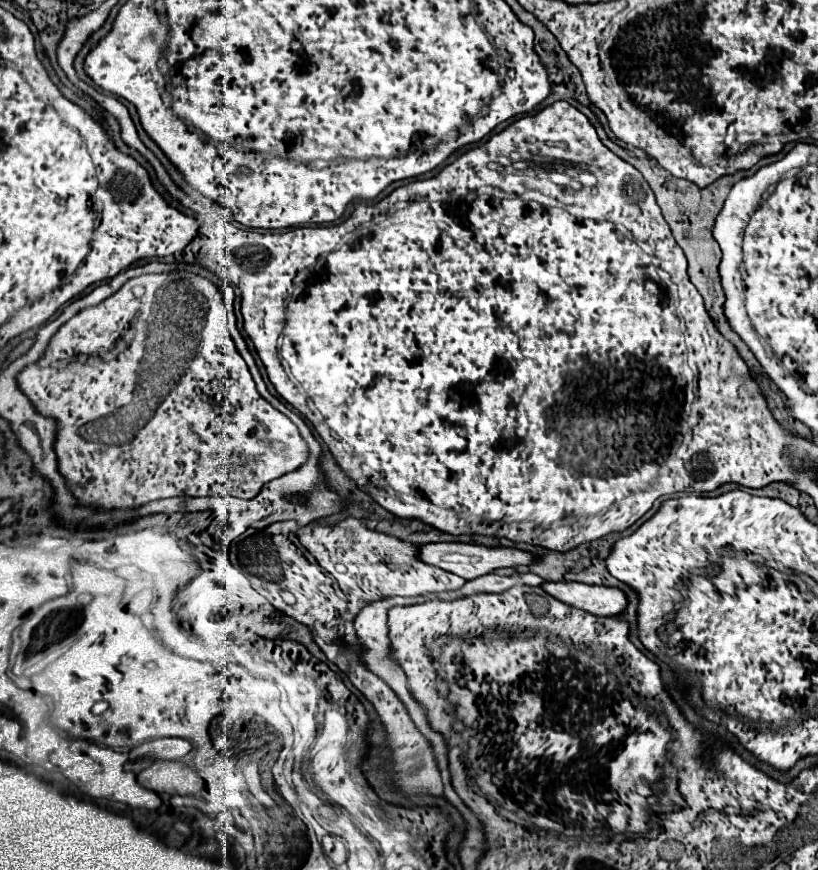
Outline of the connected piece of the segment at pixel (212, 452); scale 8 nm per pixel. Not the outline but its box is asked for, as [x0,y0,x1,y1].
[18,272,306,508]

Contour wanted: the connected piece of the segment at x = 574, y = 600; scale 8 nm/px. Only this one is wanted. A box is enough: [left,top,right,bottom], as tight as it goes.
[542,582,626,616]

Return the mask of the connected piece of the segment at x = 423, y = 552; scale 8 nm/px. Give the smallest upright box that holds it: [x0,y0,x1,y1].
[418,542,532,580]

